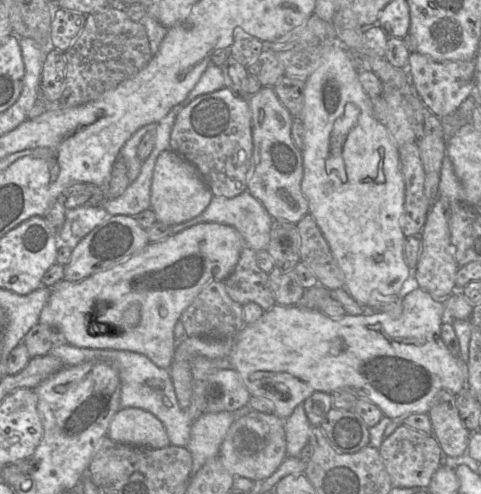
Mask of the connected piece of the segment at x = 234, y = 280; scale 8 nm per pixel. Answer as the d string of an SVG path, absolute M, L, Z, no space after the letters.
M247 246L224 284L230 297L242 306L254 302L267 311L276 305L269 275L258 267L256 251Z

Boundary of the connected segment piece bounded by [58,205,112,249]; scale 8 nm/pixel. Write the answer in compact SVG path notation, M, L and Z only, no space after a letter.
M80 206L66 209L65 221L58 234L59 247L67 245L75 248L76 245L97 225L111 217L102 206Z

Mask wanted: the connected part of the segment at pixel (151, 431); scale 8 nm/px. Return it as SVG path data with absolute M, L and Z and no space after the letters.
M119 408L110 421L107 437L124 445L150 449L170 445L162 422L140 408Z

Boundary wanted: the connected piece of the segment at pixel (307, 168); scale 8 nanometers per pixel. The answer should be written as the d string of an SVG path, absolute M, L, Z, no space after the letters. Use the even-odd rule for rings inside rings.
M342 44L333 45L320 66L306 79L300 118L304 126L301 190L308 202L308 214L314 218L337 265L344 273L344 288L348 294L364 308L379 306L386 296L398 296L404 282L412 275L412 268L404 259L406 237L400 227L405 183L399 148L386 126L374 116L371 98L364 91L358 71ZM380 162L384 183L375 181Z

